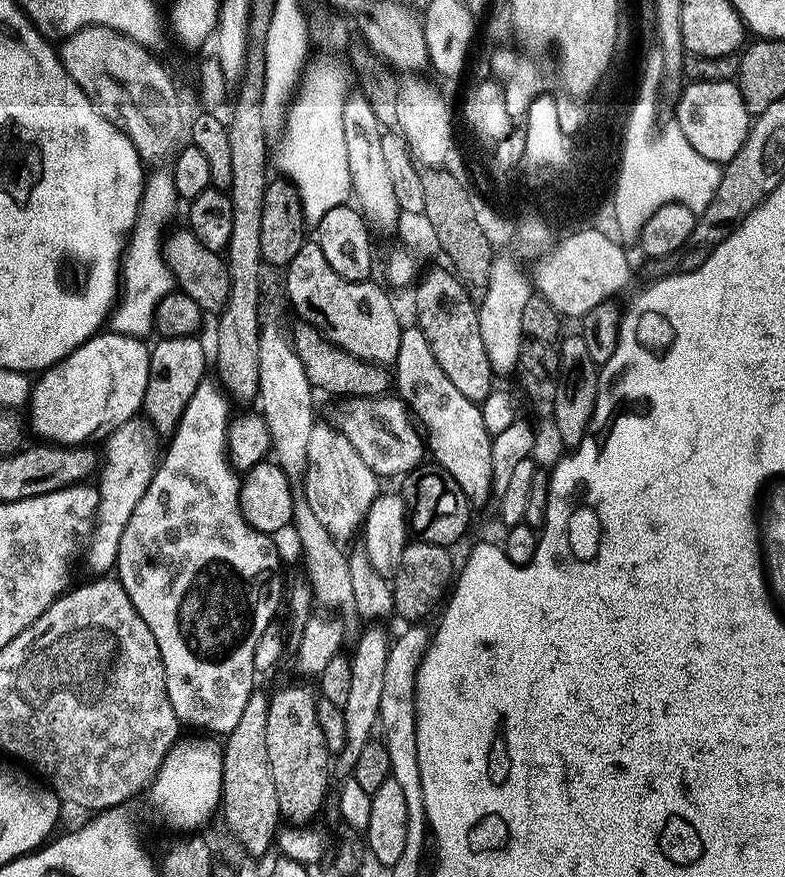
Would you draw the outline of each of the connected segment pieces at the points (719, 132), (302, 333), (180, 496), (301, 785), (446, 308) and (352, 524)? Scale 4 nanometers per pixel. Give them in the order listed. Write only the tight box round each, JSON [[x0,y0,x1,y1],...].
[[676,81,754,166],[294,326,394,398],[118,382,280,738],[266,688,330,817],[415,268,498,405],[303,426,382,542]]

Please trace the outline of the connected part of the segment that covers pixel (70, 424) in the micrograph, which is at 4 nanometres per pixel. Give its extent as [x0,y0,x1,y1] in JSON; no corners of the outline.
[30,335,152,448]

